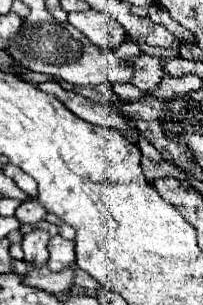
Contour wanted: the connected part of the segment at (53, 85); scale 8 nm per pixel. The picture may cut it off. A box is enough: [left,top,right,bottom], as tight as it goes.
[36,80,126,134]

